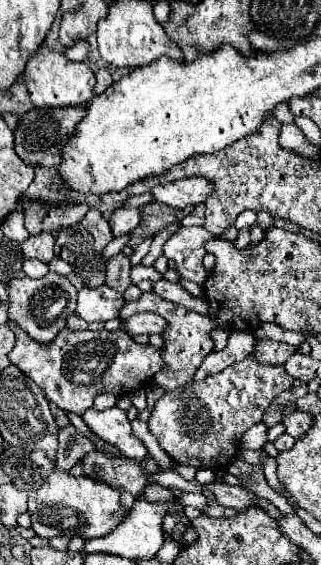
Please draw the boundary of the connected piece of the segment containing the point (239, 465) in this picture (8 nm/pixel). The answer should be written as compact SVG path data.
M235 459L231 465L229 465L229 473L235 475L235 477L243 477L243 487L249 489L251 493L271 501L283 515L291 515L295 513L295 509L283 499L283 495L275 493L271 487L267 484L264 478L264 473L260 464L252 465L251 463L245 463L243 459Z

